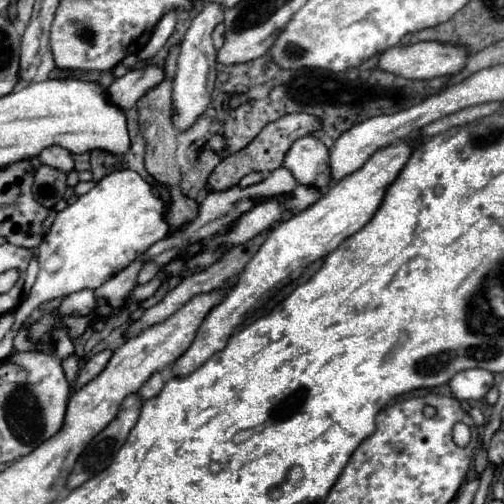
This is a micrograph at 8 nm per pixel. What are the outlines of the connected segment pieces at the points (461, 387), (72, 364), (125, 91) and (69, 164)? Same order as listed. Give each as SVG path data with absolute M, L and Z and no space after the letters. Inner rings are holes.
M467 369L467 371L457 373L449 381L449 387L457 399L477 401L477 399L483 399L487 391L493 387L491 373L483 369Z
M71 355L71 359L63 359L61 365L63 365L63 371L65 371L67 379L69 381L75 381L77 379L77 373L79 373L79 361L77 361L77 357Z
M143 65L139 69L131 69L127 75L115 79L107 87L107 97L111 103L119 105L121 109L131 109L135 107L141 97L157 87L165 79L165 71L159 65Z
M53 145L53 147L43 149L41 155L39 155L39 159L41 159L41 163L45 163L49 167L55 167L55 169L59 169L63 173L71 173L75 169L75 163L73 163L71 153L67 149L59 147L59 145Z

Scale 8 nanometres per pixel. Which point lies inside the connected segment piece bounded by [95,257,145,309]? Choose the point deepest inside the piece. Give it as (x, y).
(121, 285)

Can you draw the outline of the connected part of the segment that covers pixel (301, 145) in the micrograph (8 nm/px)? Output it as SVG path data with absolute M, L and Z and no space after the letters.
M313 135L295 141L289 147L283 165L301 185L315 185L319 189L325 189L331 181L329 149Z

